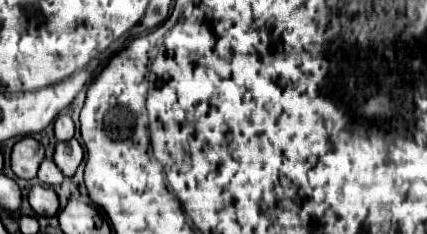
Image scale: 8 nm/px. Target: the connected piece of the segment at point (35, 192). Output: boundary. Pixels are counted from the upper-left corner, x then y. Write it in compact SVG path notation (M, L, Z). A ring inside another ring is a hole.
M42 183L32 185L28 191L28 201L30 201L30 207L34 209L34 213L38 213L38 215L52 217L58 211L58 195L48 185L42 185Z

